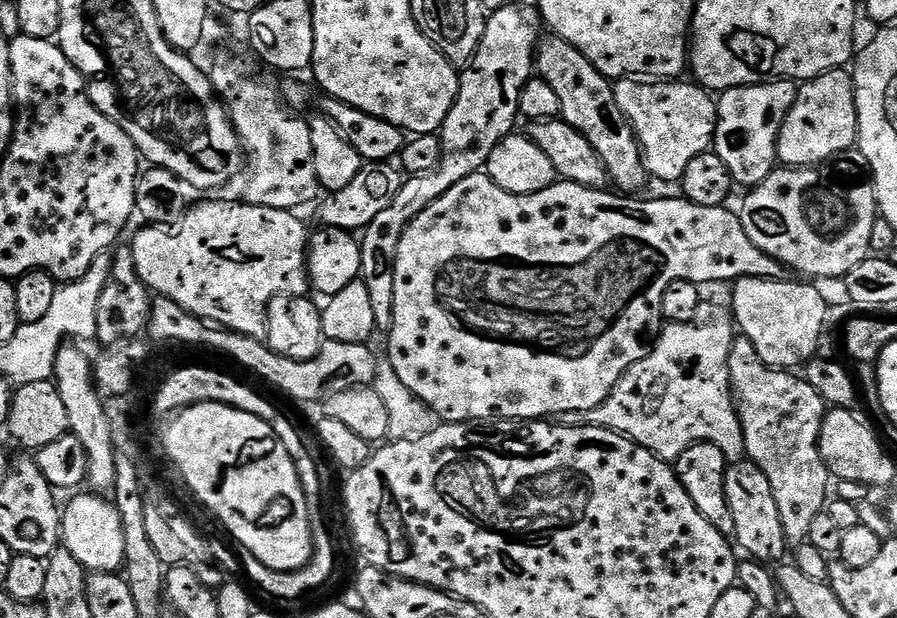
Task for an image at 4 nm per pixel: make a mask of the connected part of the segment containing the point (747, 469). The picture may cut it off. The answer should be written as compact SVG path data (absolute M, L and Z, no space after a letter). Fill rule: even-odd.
M741 458L729 463L726 470L726 502L730 502L730 514L734 514L734 540L739 551L765 566L779 565L787 557L784 556L787 552L789 555L790 545L782 530L782 518L778 518L774 490L770 490L766 474L762 474L762 470L758 470L758 466L751 460Z

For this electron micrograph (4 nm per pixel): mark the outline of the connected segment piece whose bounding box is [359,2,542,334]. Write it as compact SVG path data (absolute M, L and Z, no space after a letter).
M509 2L504 8L495 9L487 17L476 55L460 72L458 98L454 102L450 114L446 114L446 122L438 133L442 142L440 165L433 172L427 172L425 176L408 176L402 190L394 198L394 202L390 202L390 206L386 206L386 210L382 210L382 214L374 217L374 222L370 222L370 226L366 226L362 230L362 235L359 237L362 250L360 279L363 280L367 292L370 294L370 303L374 309L374 322L381 333L387 334L392 331L394 270L398 262L398 242L402 242L402 234L406 234L410 222L414 222L414 218L418 218L418 214L422 214L422 210L426 210L426 206L438 202L438 198L442 198L442 194L446 194L446 190L450 190L450 186L458 186L458 182L462 182L462 178L470 178L470 174L487 169L490 154L494 154L494 146L498 146L506 137L513 135L515 128L512 127L515 126L516 120L518 121L520 116L519 99L522 98L526 82L533 79L534 76L536 49L542 36L540 33L541 24L542 21L535 7L519 8L516 2Z

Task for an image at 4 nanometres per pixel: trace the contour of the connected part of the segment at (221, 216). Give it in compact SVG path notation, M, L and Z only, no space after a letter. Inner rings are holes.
M212 200L197 208L196 205L189 207L175 231L159 226L141 227L141 232L130 241L136 273L149 293L170 298L170 302L182 306L182 310L200 320L243 336L267 337L268 303L275 296L308 296L310 292L310 232L296 216L299 215L295 211L283 213L247 202L223 204L220 200Z

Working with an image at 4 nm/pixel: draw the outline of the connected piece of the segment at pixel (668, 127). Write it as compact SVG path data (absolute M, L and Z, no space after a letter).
M636 78L615 81L616 101L632 123L636 139L640 141L640 152L644 155L644 168L649 177L655 180L683 181L686 166L698 158L698 154L709 151L716 138L716 105L713 93L703 89L695 82L641 82Z

